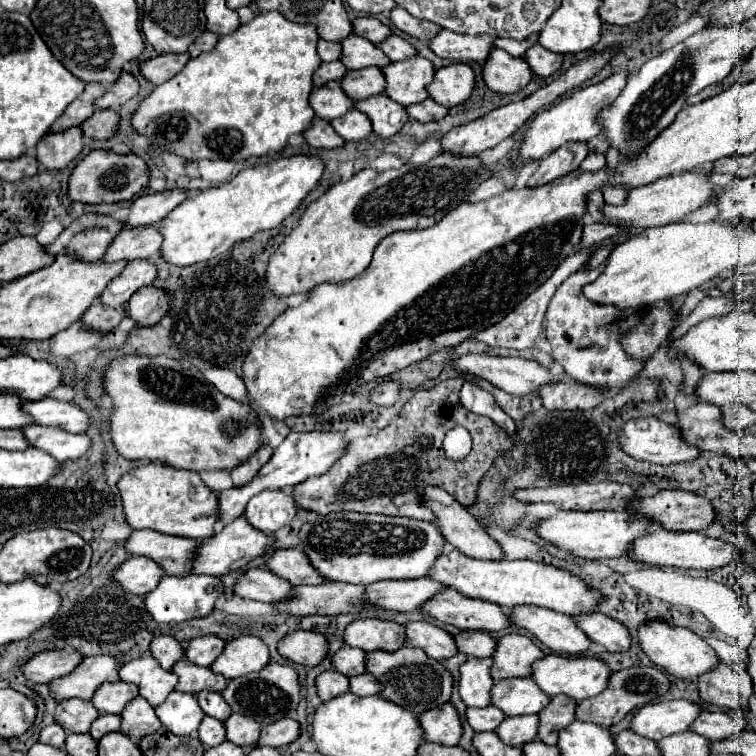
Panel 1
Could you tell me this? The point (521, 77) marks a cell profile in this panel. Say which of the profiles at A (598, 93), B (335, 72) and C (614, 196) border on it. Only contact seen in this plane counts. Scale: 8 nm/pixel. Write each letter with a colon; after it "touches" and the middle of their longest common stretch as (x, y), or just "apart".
A: apart
B: apart
C: apart

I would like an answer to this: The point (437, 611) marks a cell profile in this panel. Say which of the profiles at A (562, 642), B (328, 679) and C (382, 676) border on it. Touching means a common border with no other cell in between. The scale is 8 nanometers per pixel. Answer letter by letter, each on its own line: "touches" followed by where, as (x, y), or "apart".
A: touches (509, 616)
B: apart
C: apart

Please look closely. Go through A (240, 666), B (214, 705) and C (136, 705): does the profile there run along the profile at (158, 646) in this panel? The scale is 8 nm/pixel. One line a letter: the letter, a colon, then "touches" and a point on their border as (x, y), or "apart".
A: apart
B: apart
C: apart

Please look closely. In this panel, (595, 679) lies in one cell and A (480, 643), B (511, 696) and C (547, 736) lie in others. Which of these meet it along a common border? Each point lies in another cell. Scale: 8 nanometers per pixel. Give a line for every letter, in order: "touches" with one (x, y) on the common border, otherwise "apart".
A: apart
B: touches (539, 687)
C: touches (565, 695)

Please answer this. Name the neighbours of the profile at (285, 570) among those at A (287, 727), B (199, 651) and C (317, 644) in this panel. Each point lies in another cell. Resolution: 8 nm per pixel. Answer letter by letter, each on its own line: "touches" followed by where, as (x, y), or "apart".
A: apart
B: apart
C: apart

